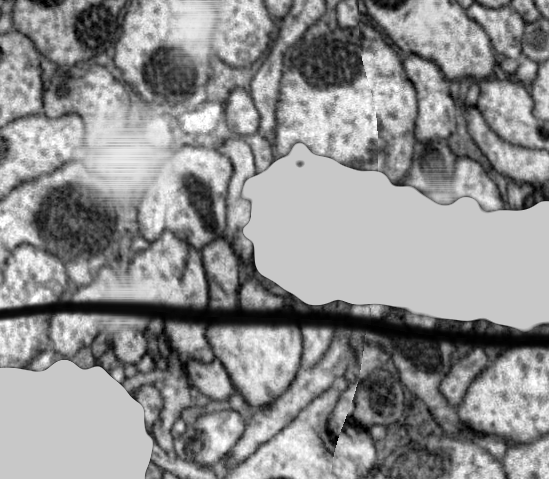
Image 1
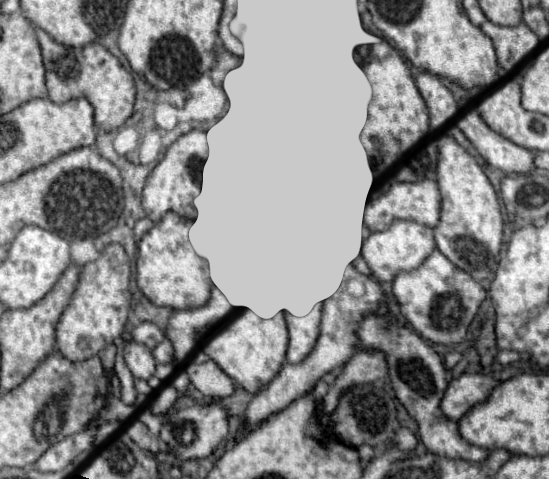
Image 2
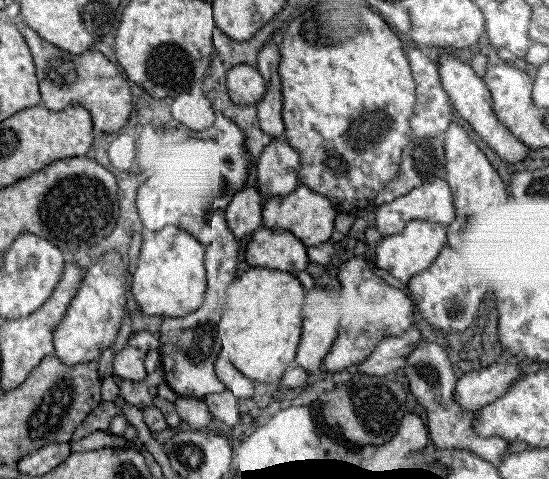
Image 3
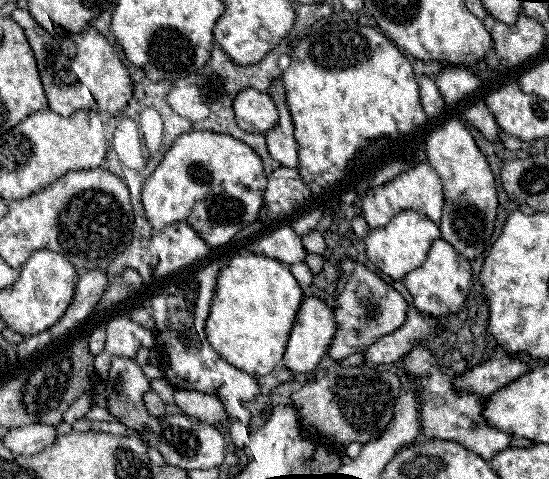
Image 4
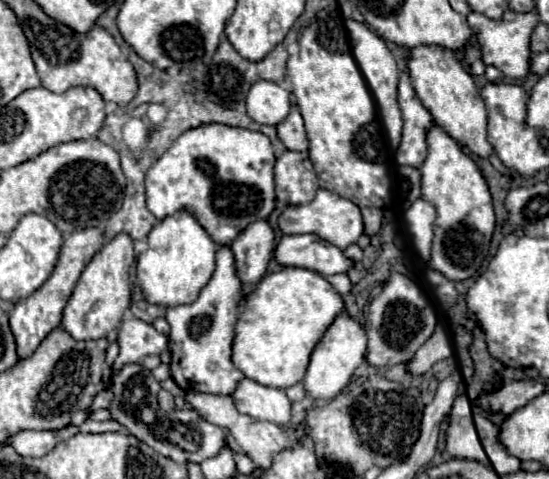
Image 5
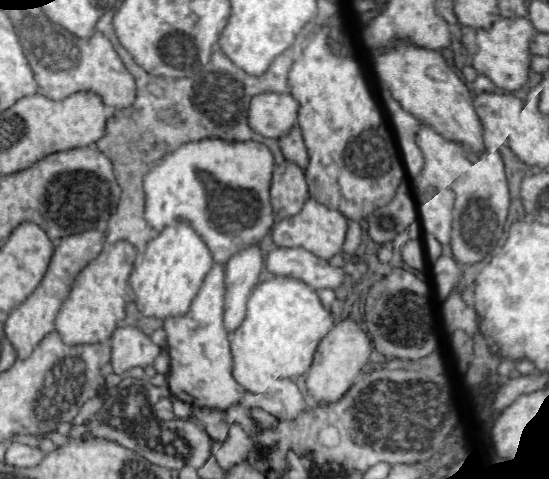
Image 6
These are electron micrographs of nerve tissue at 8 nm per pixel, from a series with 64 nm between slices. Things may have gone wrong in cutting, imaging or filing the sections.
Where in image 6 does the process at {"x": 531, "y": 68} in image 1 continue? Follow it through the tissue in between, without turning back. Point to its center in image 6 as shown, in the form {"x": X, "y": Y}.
{"x": 541, "y": 64}

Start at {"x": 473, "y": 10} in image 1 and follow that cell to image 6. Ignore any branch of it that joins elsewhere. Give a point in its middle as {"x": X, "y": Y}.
{"x": 502, "y": 53}

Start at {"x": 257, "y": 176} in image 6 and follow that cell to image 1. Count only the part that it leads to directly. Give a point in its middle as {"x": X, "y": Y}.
{"x": 189, "y": 194}

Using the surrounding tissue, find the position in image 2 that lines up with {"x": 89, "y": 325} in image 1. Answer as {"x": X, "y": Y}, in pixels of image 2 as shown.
{"x": 96, "y": 338}

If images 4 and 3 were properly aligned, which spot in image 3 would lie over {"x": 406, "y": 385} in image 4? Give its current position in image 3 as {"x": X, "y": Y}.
{"x": 416, "y": 392}

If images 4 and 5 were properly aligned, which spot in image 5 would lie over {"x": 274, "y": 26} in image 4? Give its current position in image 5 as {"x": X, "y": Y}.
{"x": 282, "y": 15}

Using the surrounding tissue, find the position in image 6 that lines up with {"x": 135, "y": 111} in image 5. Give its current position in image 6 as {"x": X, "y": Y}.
{"x": 133, "y": 119}

